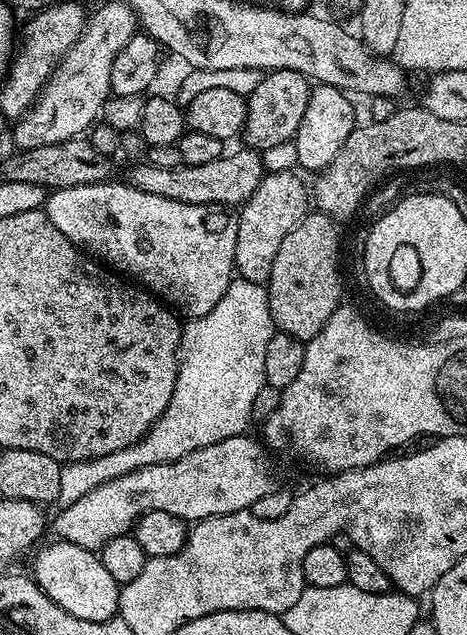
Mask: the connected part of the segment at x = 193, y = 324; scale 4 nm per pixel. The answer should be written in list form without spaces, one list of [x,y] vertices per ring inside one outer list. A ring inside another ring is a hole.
[[[237,276],[230,282],[227,292],[219,296],[219,304],[207,312],[207,316],[190,318],[184,323],[181,331],[181,352],[177,364],[175,392],[171,392],[171,404],[155,420],[155,424],[144,438],[135,444],[123,448],[119,452],[111,452],[102,458],[90,458],[87,462],[64,463],[59,472],[59,496],[57,502],[62,507],[75,504],[87,492],[99,488],[99,484],[115,480],[127,472],[135,472],[139,468],[147,468],[151,464],[174,462],[199,448],[207,448],[207,444],[219,444],[219,440],[227,440],[231,436],[246,433],[251,426],[252,405],[259,390],[266,386],[263,376],[263,359],[267,353],[267,340],[275,333],[269,292],[262,283],[252,282]]]

